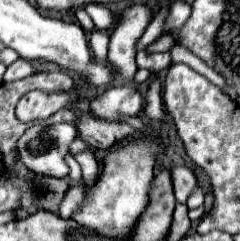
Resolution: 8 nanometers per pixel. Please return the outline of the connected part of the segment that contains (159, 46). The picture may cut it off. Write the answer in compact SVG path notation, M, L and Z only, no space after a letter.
M163 34L159 40L155 40L153 44L149 44L145 50L149 52L149 54L155 54L155 52L169 52L169 48L175 44L175 40L171 38L171 36L167 36L167 34Z

